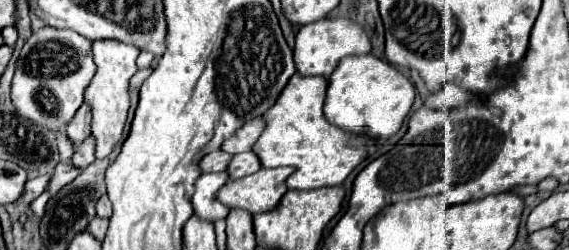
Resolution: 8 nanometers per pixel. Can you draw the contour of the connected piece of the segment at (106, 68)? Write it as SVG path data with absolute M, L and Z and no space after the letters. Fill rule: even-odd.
M95 41L93 43L93 61L97 65L97 73L85 89L85 105L91 109L91 135L95 137L95 157L107 157L115 143L121 139L127 111L129 111L129 79L137 71L135 59L139 49L125 45L121 41Z

